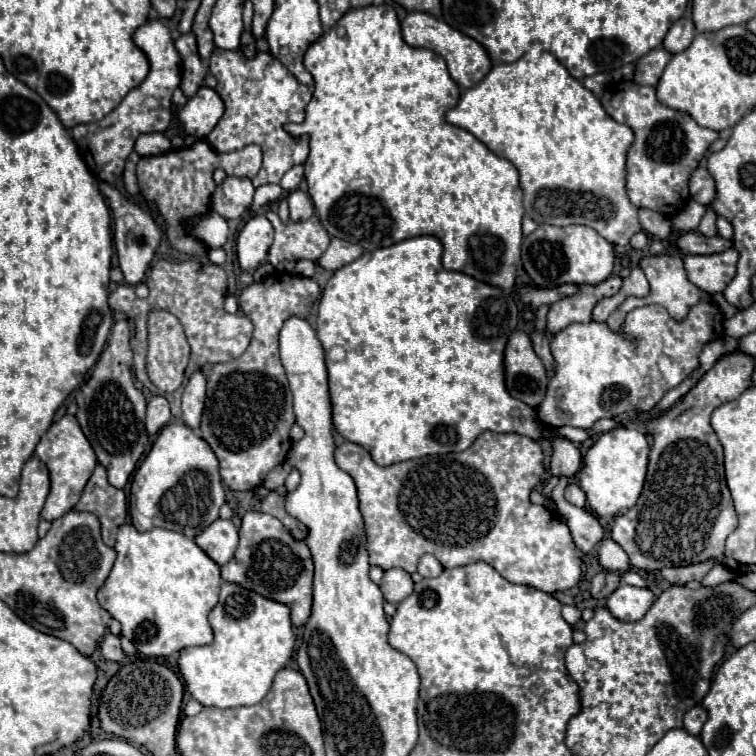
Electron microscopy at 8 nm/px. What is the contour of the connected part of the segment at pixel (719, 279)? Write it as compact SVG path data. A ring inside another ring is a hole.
M734 248L710 256L686 256L684 266L690 282L708 294L722 292L736 276L738 252Z

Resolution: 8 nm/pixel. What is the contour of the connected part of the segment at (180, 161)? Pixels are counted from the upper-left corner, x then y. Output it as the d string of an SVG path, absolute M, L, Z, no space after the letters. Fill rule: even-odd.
M198 140L190 148L178 148L178 150L160 154L160 156L140 158L136 176L138 176L138 186L140 186L142 196L148 202L154 202L158 206L160 214L166 218L166 222L168 222L166 234L168 234L168 240L172 242L172 246L190 256L200 256L206 252L206 246L188 234L184 220L206 214L210 210L210 196L216 188L216 184L212 180L212 172L216 168L224 168L224 172L228 176L254 178L258 174L260 166L262 166L262 150L256 144L244 146L240 150L228 152L228 154L218 154L208 146L206 140Z

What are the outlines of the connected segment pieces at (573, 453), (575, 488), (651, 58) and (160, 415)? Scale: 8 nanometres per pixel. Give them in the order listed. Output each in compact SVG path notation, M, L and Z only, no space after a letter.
M552 432L548 436L552 440L552 460L550 460L550 474L552 476L566 476L572 478L582 466L582 454L574 442L568 438Z
M568 484L568 486L566 486L566 492L564 492L564 498L566 498L570 504L574 504L574 506L580 506L580 508L586 506L586 494L580 490L578 484Z
M656 48L650 50L648 54L644 54L638 62L636 62L636 70L634 70L634 82L636 84L648 84L648 86L656 86L668 60L670 60L670 52L666 52L664 48Z
M152 396L152 400L148 402L148 410L146 410L146 430L148 434L156 434L162 426L168 424L170 420L170 404L164 396Z

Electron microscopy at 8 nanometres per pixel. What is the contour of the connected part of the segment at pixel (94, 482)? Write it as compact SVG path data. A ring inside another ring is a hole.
M98 464L74 510L96 514L102 522L104 542L108 546L114 546L116 530L120 524L126 522L126 496L122 490L108 484L106 470Z

